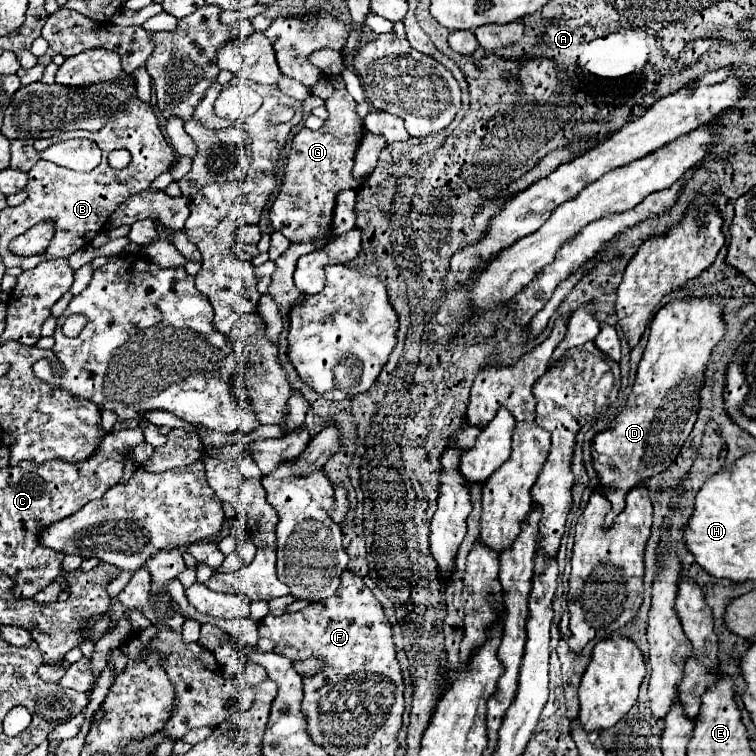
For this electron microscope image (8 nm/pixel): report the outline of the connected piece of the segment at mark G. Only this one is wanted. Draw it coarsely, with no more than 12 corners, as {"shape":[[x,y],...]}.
{"shape":[[346,88],[294,134],[272,228],[326,240],[364,136]]}

